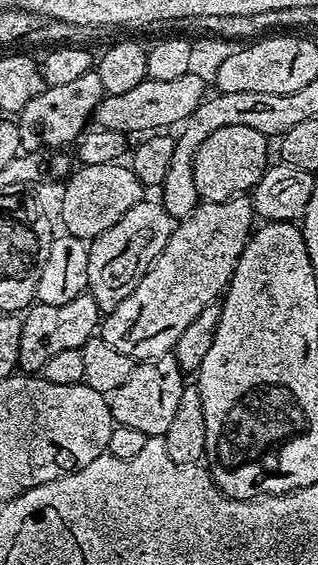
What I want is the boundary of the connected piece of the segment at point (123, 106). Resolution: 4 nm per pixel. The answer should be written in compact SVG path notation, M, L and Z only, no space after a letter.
M188 73L176 77L173 81L157 81L156 79L143 79L141 85L133 85L120 95L104 94L103 100L95 108L94 122L105 129L117 129L124 133L143 131L142 133L159 133L171 126L182 124L191 116L193 109L203 102L203 79L196 73Z

